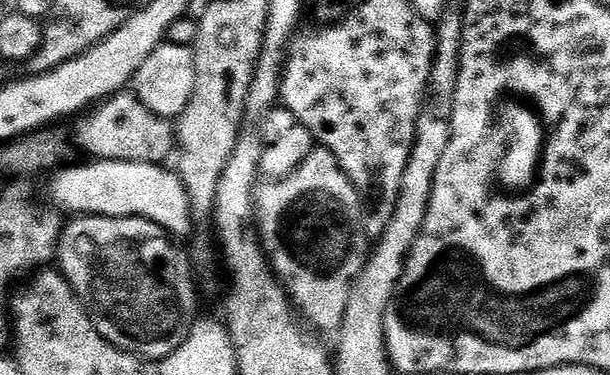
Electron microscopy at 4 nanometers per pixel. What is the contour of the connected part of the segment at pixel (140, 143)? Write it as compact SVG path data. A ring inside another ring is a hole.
M127 89L112 95L109 99L104 99L94 110L84 114L79 121L80 123L75 127L73 143L76 148L79 146L87 157L162 164L167 161L163 159L169 158L170 155L172 158L177 147L172 120L163 119L145 109L139 98Z

